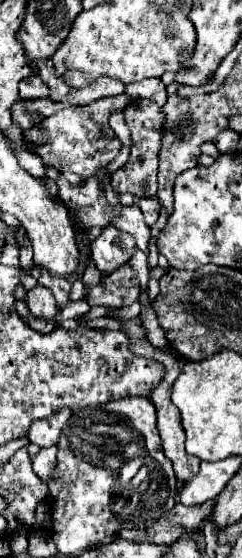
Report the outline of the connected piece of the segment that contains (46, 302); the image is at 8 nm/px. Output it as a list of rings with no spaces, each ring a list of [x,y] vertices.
[[[42,285],[28,291],[26,305],[30,307],[30,313],[36,319],[46,319],[46,321],[52,321],[60,311],[54,297],[52,297],[52,293],[50,293],[50,289],[44,289]]]

